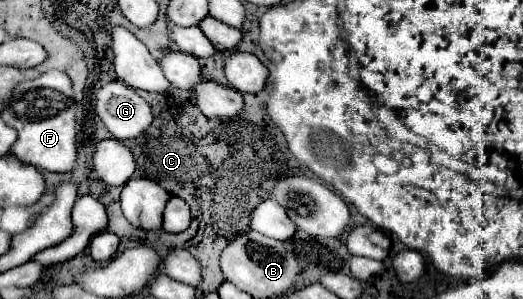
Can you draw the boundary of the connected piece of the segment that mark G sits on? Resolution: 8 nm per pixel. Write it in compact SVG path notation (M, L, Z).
M121 81L107 83L97 91L95 111L115 139L143 135L153 123L149 103L133 87Z

